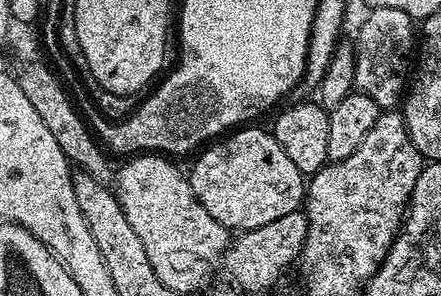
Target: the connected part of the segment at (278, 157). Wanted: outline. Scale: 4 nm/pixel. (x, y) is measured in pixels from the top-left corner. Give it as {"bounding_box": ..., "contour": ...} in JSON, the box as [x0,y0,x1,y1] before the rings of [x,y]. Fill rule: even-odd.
{"bounding_box":[189,127,305,233],"contour":[[[240,127],[204,147],[194,157],[195,165],[189,171],[191,189],[201,206],[205,206],[221,226],[236,233],[269,226],[269,222],[277,222],[277,218],[285,218],[285,214],[300,211],[305,200],[303,173],[289,162],[285,150],[277,146],[268,129],[266,132],[263,128],[251,127]]]}

